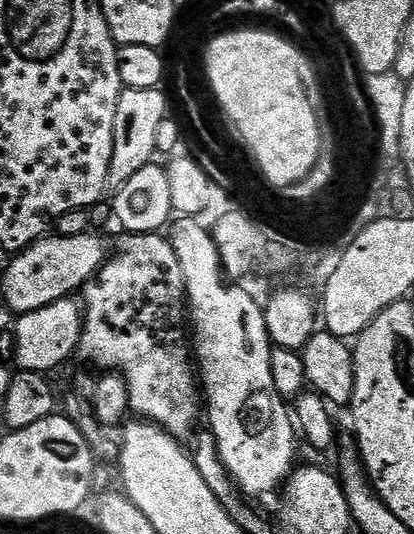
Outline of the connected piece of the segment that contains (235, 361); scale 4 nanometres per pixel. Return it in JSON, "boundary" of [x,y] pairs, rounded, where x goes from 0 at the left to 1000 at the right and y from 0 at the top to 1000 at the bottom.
{"boundary":[[[428,404],[413,416],[401,442],[420,463],[420,478],[430,478],[430,493],[440,493],[449,522],[449,571],[469,618],[469,676],[478,685],[478,713],[498,745],[498,796],[527,830],[536,867],[546,867],[551,888],[570,899],[570,914],[599,934],[638,931],[674,908],[679,914],[708,884],[705,861],[715,856],[720,805],[698,760],[696,766],[686,760],[693,758],[688,745],[662,725],[662,702],[652,695],[662,648],[647,635],[630,566],[618,566],[594,543],[548,534],[560,530],[546,524],[536,509],[522,446],[505,423],[500,429],[488,416],[471,406]]]}

